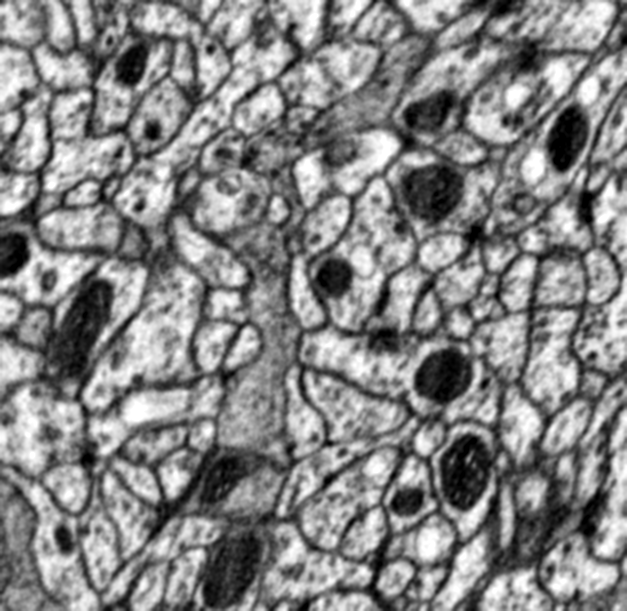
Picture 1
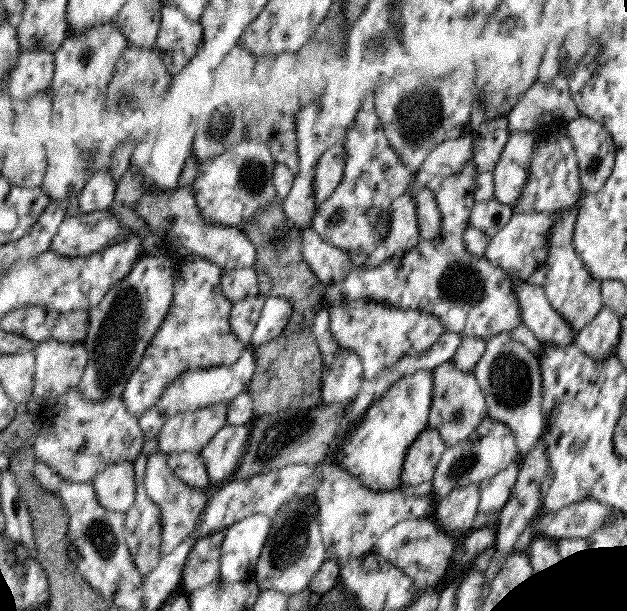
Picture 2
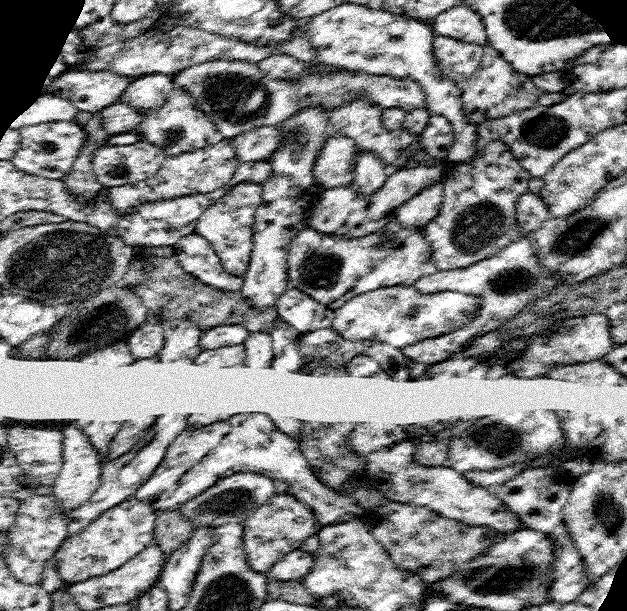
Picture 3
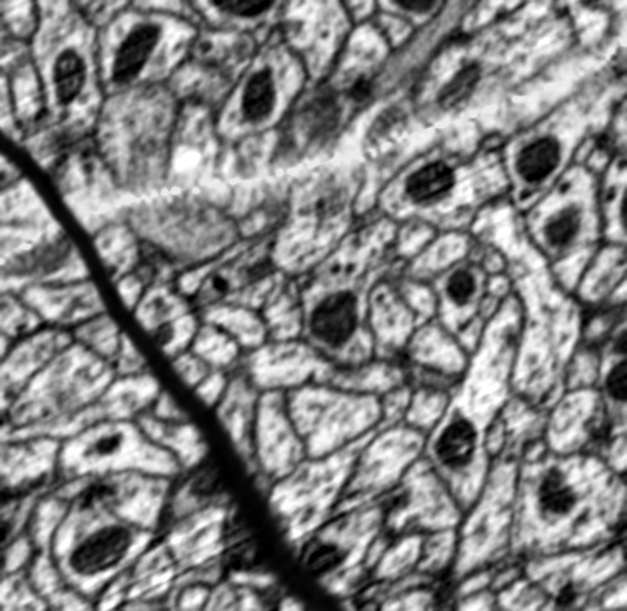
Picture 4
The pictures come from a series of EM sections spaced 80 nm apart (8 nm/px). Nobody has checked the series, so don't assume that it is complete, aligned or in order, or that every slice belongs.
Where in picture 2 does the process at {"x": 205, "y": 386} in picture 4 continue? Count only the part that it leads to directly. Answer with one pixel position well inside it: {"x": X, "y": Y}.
{"x": 278, "y": 312}

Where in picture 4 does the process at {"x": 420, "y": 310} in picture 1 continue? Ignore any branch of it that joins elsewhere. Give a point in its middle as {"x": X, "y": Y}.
{"x": 432, "y": 346}

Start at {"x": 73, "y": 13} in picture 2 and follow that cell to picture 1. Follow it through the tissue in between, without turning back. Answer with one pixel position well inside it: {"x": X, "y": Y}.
{"x": 213, "y": 64}

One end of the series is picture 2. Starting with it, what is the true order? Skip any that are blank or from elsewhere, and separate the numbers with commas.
2, 1, 3, 4

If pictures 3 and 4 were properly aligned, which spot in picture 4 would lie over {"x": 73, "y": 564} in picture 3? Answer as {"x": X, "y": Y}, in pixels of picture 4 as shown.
{"x": 24, "y": 418}

